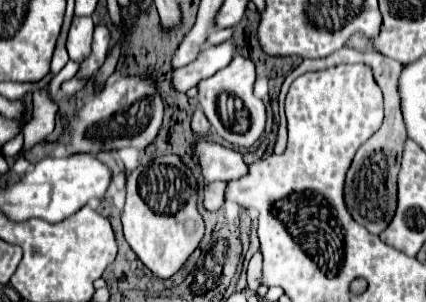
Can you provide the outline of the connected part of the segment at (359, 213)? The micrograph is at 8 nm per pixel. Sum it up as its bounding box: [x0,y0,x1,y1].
[344,93,406,235]

